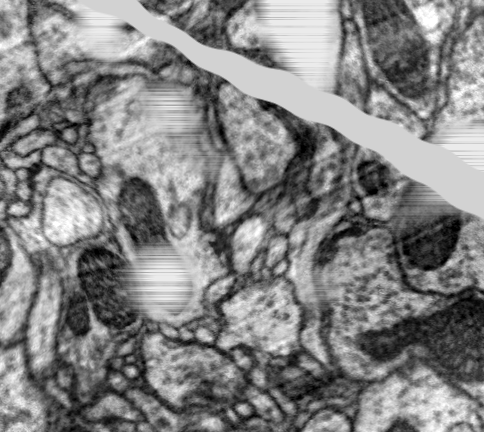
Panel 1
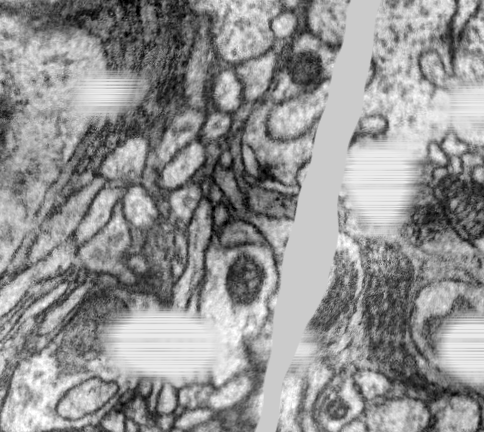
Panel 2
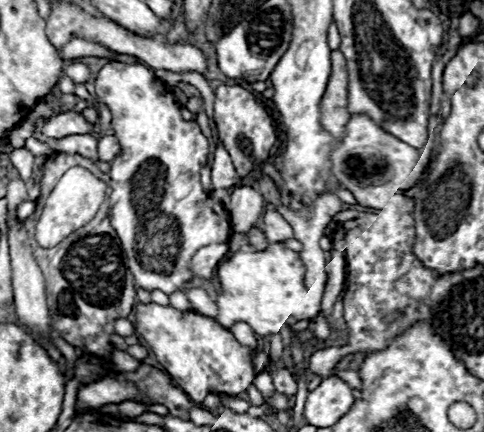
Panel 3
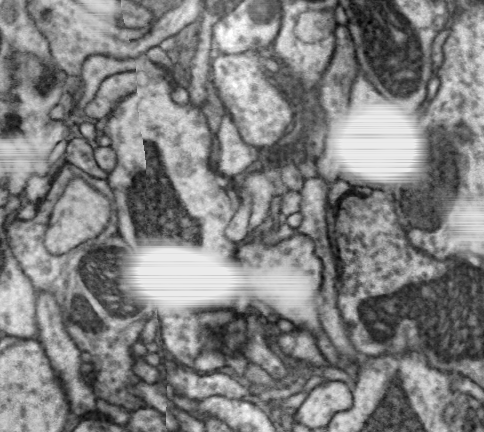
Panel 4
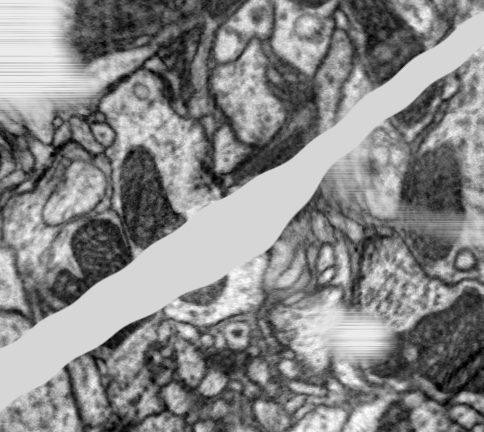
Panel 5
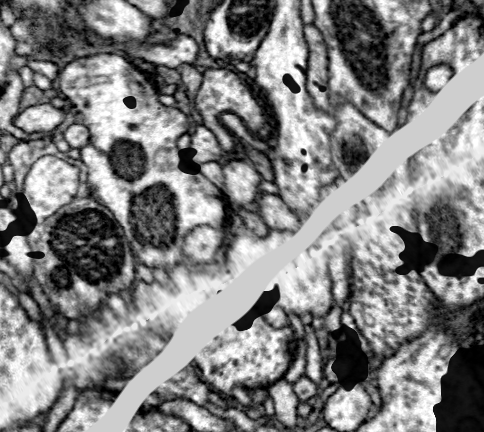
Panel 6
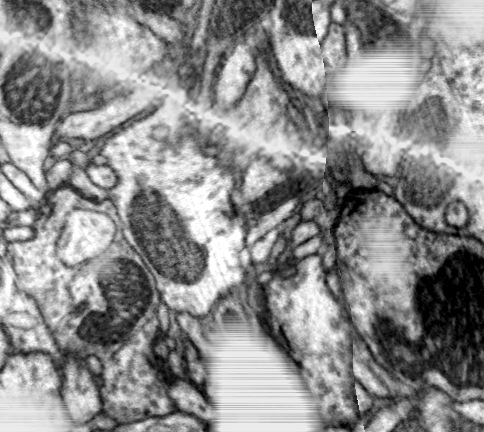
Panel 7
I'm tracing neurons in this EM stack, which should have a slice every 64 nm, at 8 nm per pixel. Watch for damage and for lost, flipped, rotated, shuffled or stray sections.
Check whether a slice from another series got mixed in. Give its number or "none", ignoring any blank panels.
2

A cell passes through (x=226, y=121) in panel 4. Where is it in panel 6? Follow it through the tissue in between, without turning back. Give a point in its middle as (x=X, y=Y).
(x=205, y=148)

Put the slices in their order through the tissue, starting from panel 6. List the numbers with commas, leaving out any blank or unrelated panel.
6, 3, 1, 4, 5, 7

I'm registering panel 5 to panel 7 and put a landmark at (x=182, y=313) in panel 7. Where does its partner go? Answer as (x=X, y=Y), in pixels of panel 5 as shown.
(x=186, y=325)

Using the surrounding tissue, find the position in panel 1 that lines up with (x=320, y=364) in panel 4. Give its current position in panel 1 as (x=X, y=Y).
(x=316, y=398)

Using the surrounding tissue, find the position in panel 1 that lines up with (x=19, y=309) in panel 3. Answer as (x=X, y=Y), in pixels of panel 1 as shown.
(x=31, y=310)

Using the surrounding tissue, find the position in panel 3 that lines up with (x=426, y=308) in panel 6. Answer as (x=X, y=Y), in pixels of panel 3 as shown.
(x=412, y=288)

